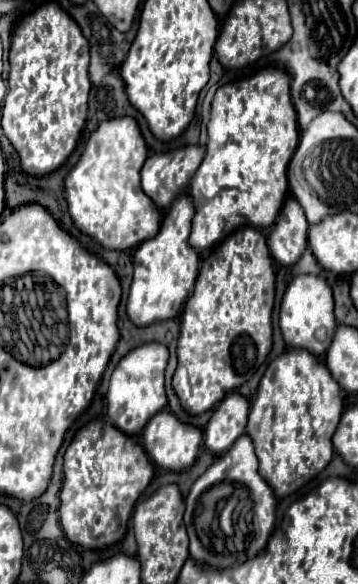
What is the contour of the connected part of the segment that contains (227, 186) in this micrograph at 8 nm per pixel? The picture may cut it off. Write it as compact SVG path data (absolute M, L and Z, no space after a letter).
M268 66L248 78L220 86L212 100L206 156L190 180L190 198L196 210L190 244L196 250L216 246L238 226L268 228L274 224L288 194L286 166L298 146L298 134L298 116L290 98L290 76L284 70Z

